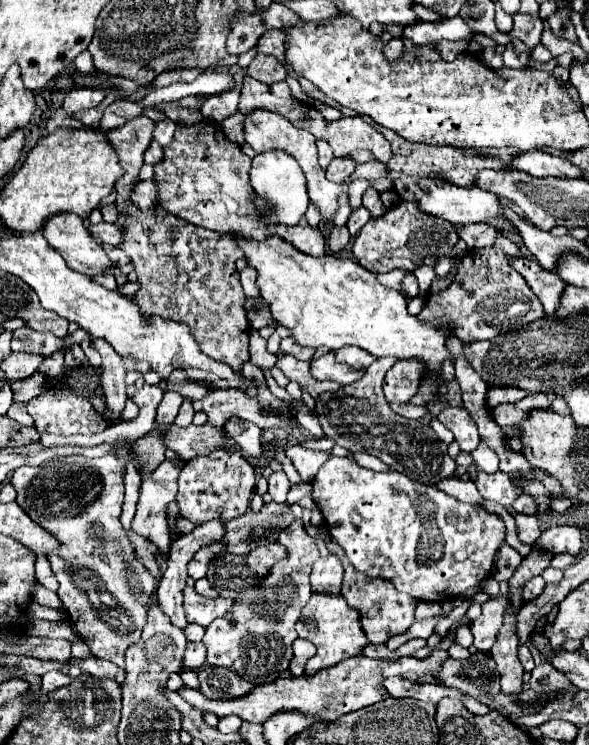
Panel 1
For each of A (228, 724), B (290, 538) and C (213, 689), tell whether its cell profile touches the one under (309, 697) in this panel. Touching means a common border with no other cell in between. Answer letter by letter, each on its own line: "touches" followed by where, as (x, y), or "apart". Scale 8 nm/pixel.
A: touches (232, 714)
B: touches (263, 682)
C: touches (223, 698)

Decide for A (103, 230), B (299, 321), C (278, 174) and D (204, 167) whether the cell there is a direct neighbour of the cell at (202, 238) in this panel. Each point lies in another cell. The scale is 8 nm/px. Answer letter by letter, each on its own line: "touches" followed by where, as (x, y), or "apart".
A: touches (121, 233)
B: touches (236, 244)
C: apart
D: touches (190, 221)

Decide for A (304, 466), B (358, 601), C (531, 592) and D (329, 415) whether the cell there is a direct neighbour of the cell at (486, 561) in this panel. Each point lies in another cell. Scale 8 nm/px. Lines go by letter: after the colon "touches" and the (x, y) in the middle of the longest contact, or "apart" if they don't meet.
A: touches (319, 467)
B: touches (376, 577)
C: apart
D: touches (413, 479)

